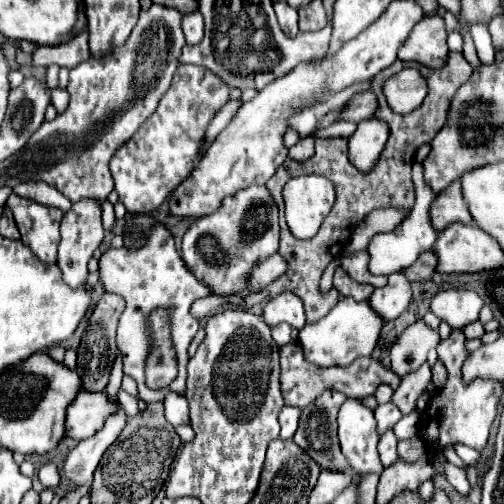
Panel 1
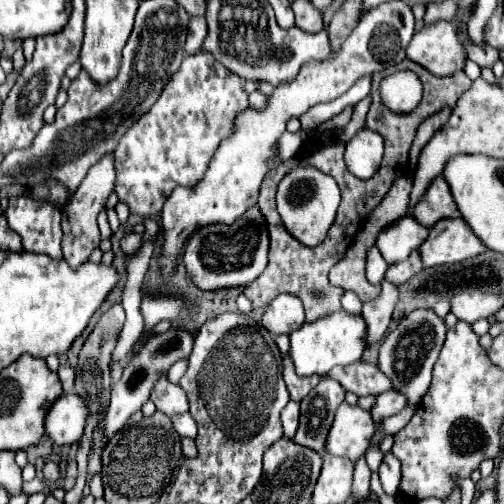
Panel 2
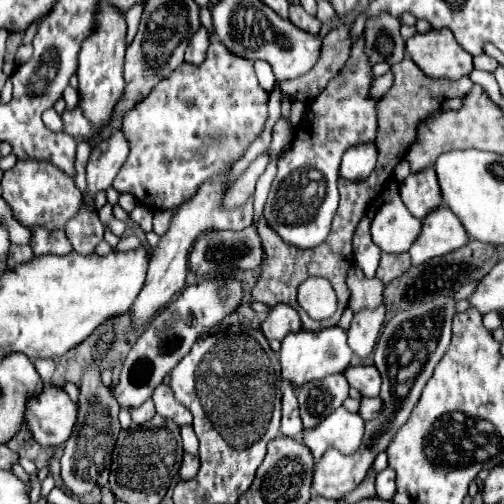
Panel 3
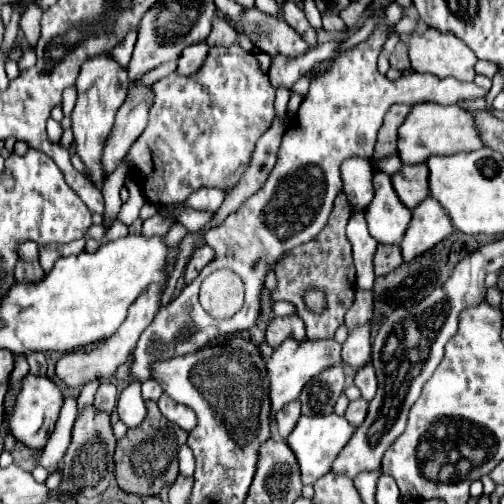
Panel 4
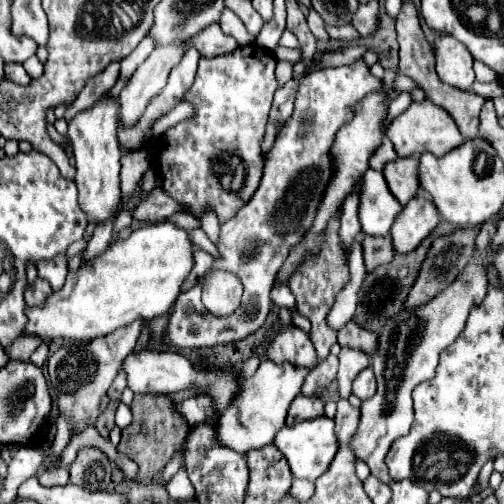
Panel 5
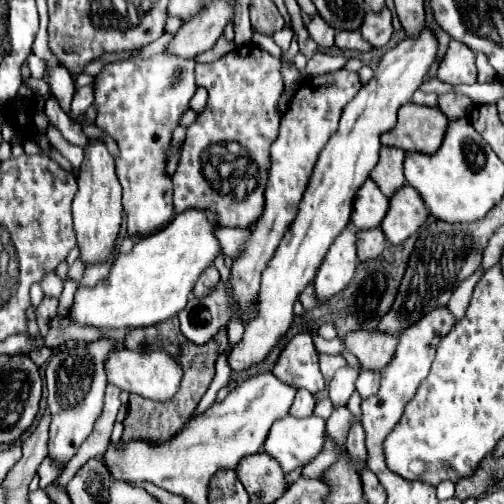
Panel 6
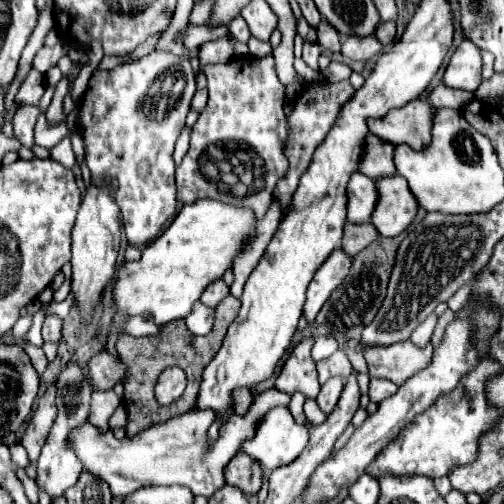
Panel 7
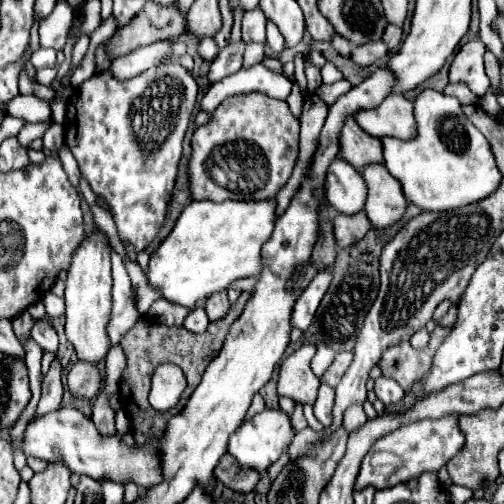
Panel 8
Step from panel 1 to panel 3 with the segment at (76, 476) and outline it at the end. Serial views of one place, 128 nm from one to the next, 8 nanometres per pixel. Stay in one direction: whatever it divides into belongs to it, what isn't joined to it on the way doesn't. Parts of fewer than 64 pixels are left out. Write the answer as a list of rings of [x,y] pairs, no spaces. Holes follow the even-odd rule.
[[[206,280],[200,284],[188,286],[176,300],[172,300],[148,326],[148,330],[138,338],[138,342],[132,346],[124,360],[122,374],[118,378],[118,384],[114,388],[114,398],[120,404],[120,408],[132,410],[144,404],[154,388],[162,384],[164,376],[172,372],[172,368],[186,356],[192,348],[192,344],[210,332],[224,316],[234,312],[242,300],[242,286],[238,280],[232,280],[226,286],[226,296],[220,298],[220,288],[214,288],[214,280]]]

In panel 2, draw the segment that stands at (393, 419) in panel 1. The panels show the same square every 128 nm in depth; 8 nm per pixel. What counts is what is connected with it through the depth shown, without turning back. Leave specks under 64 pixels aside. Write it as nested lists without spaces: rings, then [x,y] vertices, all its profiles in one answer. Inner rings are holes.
[[[380,444],[375,447],[369,448],[365,453],[366,462],[372,472],[377,472],[383,460],[383,454],[379,448]]]

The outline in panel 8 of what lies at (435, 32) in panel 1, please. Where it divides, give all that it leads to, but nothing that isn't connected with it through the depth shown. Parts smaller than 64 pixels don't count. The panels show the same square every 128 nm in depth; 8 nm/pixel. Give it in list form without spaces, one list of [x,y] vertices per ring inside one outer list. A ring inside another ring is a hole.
[[[470,40],[462,44],[450,64],[450,82],[464,82],[476,96],[484,96],[490,88],[490,80],[482,62],[484,52],[486,46],[482,40]]]

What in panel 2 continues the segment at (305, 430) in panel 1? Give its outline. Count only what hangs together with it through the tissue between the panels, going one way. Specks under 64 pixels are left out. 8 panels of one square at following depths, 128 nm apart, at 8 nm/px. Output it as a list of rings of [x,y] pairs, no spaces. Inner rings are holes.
[[[322,380],[302,402],[300,426],[294,436],[294,442],[316,452],[326,450],[326,438],[334,422],[336,408],[344,402],[344,388],[332,380]]]

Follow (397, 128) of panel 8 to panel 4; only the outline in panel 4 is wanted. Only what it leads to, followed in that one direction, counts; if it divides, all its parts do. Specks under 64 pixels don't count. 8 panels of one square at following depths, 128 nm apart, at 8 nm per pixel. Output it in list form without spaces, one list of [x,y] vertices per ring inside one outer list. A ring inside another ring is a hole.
[[[432,102],[416,104],[398,132],[398,156],[404,160],[404,164],[420,164],[434,154],[448,156],[478,148],[484,148],[484,142],[480,140],[478,128],[474,126],[474,116],[458,106],[442,106]]]

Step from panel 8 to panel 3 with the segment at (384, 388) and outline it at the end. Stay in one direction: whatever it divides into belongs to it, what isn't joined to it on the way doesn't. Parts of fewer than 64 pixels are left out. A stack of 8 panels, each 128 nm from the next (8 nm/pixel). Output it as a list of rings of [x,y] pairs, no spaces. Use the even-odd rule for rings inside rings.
[[[358,364],[344,370],[344,376],[350,386],[354,386],[364,398],[374,398],[380,394],[380,374],[374,364]]]

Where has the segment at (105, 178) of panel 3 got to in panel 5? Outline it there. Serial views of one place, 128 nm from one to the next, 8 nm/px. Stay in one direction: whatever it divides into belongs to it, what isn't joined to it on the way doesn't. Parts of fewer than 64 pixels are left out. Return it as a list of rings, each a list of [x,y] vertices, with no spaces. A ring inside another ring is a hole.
[[[182,42],[172,44],[172,48],[156,48],[144,64],[138,66],[138,70],[132,74],[128,86],[120,94],[120,122],[126,128],[132,128],[140,122],[146,106],[152,98],[160,94],[160,90],[166,86],[166,78],[170,70],[180,62],[184,54]]]

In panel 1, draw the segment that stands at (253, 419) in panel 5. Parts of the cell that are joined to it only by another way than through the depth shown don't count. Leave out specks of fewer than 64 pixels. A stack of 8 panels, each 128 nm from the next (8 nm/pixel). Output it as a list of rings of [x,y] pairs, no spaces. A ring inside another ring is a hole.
[[[352,296],[340,300],[324,320],[318,320],[316,324],[306,324],[300,330],[298,342],[304,348],[304,356],[320,366],[348,366],[356,358],[370,356],[378,344],[380,332],[382,332],[384,320],[372,310],[368,300],[356,302]]]

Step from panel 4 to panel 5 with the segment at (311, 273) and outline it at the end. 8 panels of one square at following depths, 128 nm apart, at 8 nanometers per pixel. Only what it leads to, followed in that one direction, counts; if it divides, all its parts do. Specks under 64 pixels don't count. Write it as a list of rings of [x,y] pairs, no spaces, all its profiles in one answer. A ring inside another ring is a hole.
[[[340,210],[336,212],[336,216],[332,216],[332,220],[328,222],[326,230],[324,230],[324,240],[320,244],[320,252],[316,256],[312,256],[310,260],[306,258],[304,262],[298,264],[298,268],[292,272],[292,276],[288,278],[288,288],[296,298],[296,308],[302,316],[306,316],[312,322],[312,330],[310,330],[310,338],[312,344],[316,348],[316,354],[320,360],[324,360],[330,354],[332,344],[336,342],[336,330],[332,326],[328,326],[326,316],[334,306],[336,294],[342,290],[344,284],[348,284],[350,280],[350,272],[348,272],[348,256],[346,256],[346,248],[342,246],[338,228],[340,228]]]

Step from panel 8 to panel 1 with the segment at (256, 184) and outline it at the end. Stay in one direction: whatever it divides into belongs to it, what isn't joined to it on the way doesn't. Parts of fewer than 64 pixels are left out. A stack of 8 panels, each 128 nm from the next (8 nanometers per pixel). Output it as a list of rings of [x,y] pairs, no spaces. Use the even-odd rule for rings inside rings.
[[[186,64],[176,70],[176,76],[168,92],[160,98],[154,114],[138,128],[128,144],[122,144],[116,150],[110,160],[116,192],[130,214],[154,212],[166,196],[192,174],[194,164],[200,160],[206,126],[228,102],[228,94],[228,84],[216,80],[216,76],[206,68]]]

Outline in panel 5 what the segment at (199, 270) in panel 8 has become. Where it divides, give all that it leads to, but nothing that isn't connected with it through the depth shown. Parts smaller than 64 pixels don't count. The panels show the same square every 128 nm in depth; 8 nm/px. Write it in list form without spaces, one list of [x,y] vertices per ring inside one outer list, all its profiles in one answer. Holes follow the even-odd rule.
[[[172,222],[146,224],[134,230],[126,240],[120,238],[112,242],[104,254],[82,262],[78,272],[68,272],[64,286],[60,290],[54,290],[40,308],[26,306],[24,314],[28,322],[24,324],[22,334],[50,340],[94,340],[98,336],[114,332],[124,324],[130,324],[130,320],[136,320],[136,316],[144,316],[144,320],[148,322],[156,316],[166,314],[172,308],[176,296],[180,294],[180,284],[184,282],[184,276],[188,276],[188,272],[192,270],[192,264],[192,242],[188,240],[186,230],[178,230]]]

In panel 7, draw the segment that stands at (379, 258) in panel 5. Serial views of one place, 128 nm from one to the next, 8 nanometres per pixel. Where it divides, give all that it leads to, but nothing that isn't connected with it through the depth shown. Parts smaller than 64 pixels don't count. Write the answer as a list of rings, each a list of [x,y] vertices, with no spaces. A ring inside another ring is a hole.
[[[372,222],[366,224],[350,224],[344,228],[344,240],[342,240],[342,250],[348,256],[356,256],[356,252],[364,250],[368,244],[372,244],[378,238],[378,230]]]

